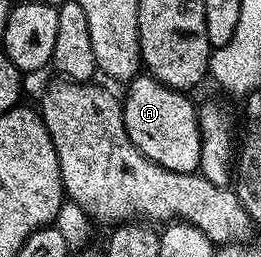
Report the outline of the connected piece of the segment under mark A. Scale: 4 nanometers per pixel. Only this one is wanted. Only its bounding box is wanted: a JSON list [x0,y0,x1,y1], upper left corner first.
[122,76,202,174]

